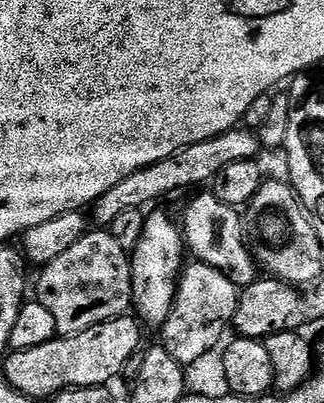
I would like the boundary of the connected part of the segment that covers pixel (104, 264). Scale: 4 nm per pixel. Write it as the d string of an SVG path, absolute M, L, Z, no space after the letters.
M89 231L39 270L35 296L56 320L61 337L73 337L98 323L125 316L132 309L132 259L106 231Z

